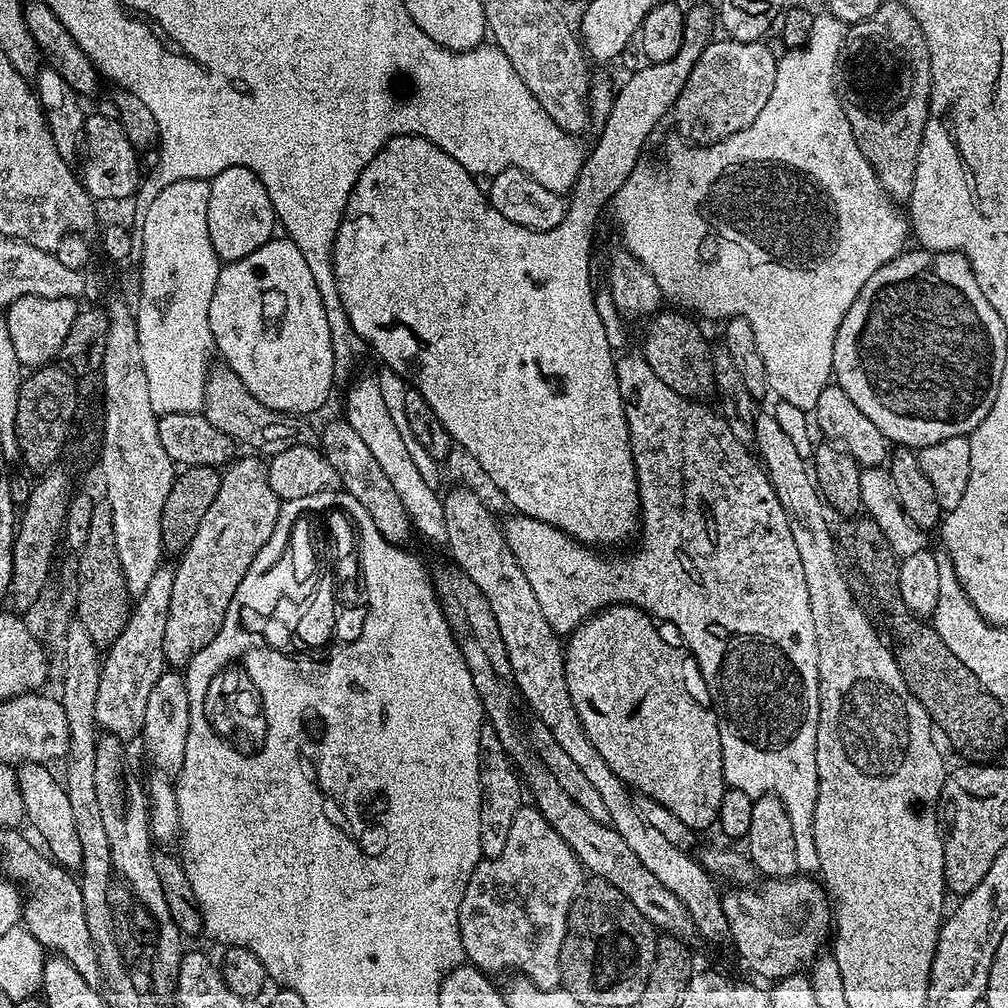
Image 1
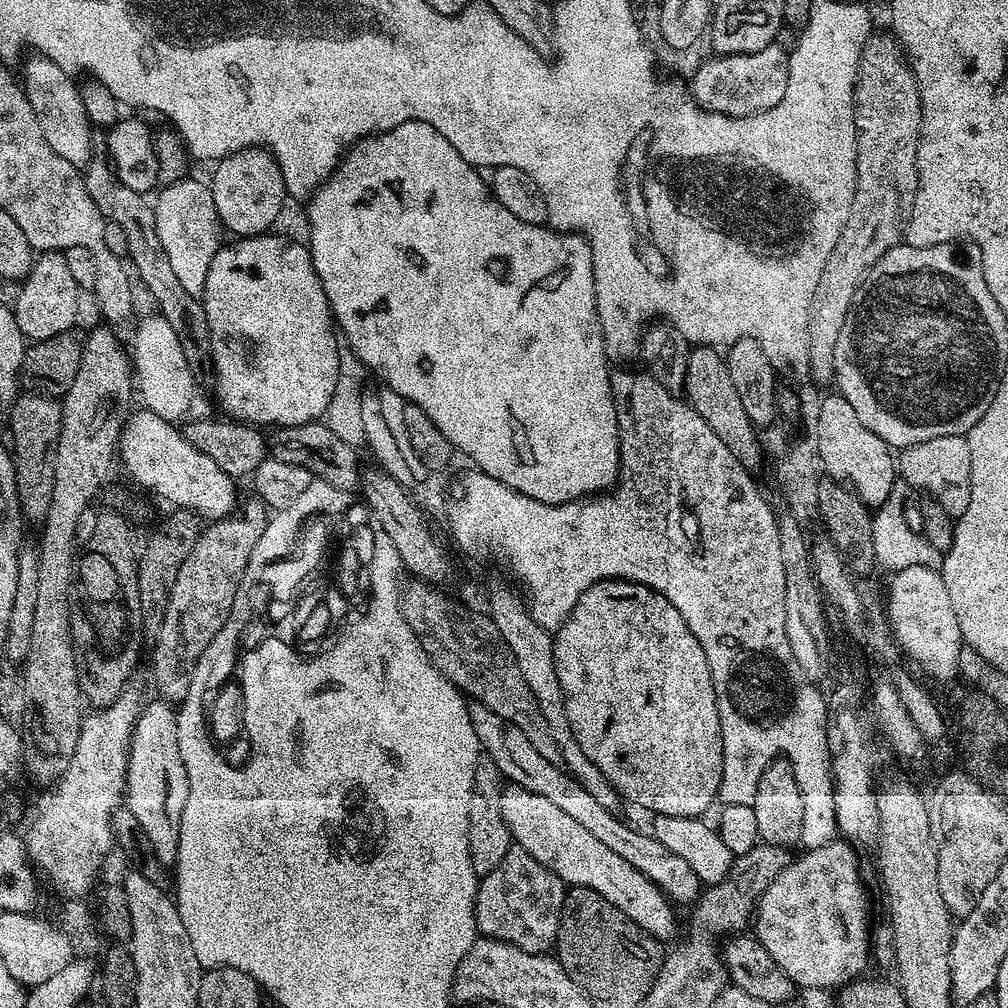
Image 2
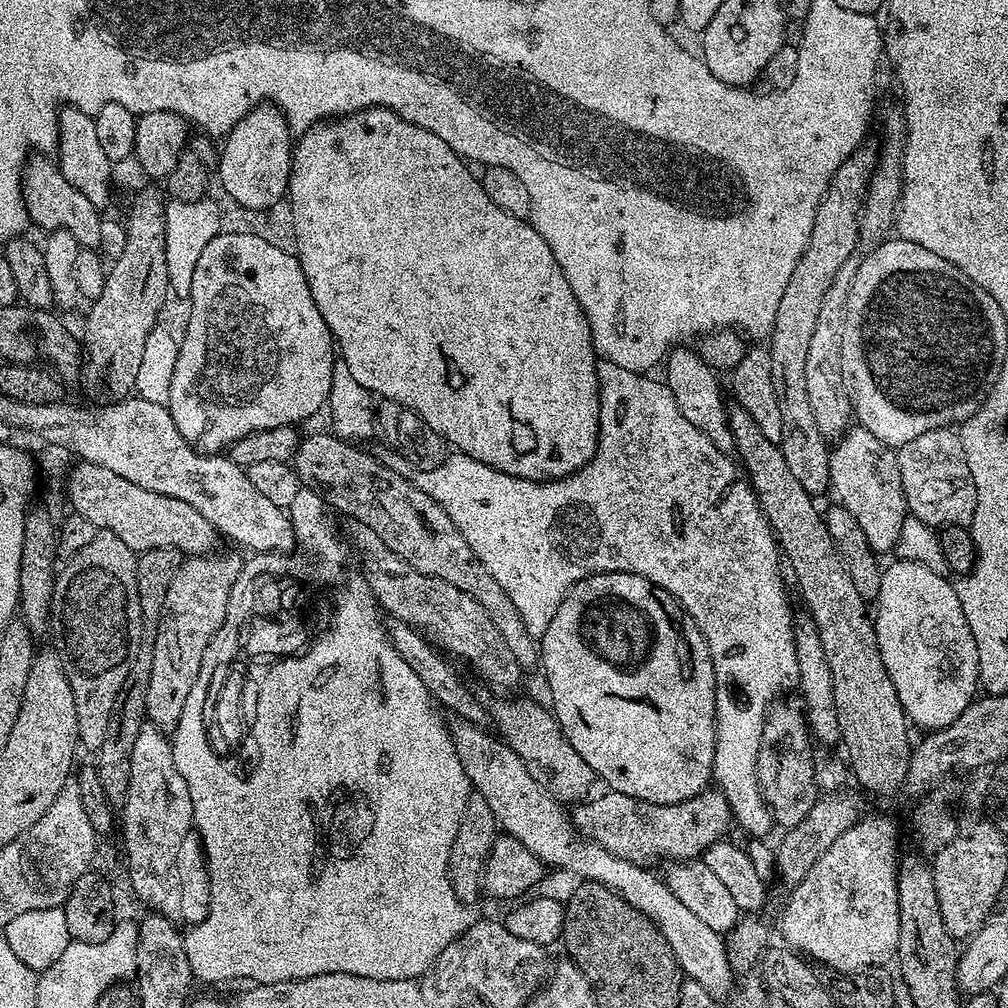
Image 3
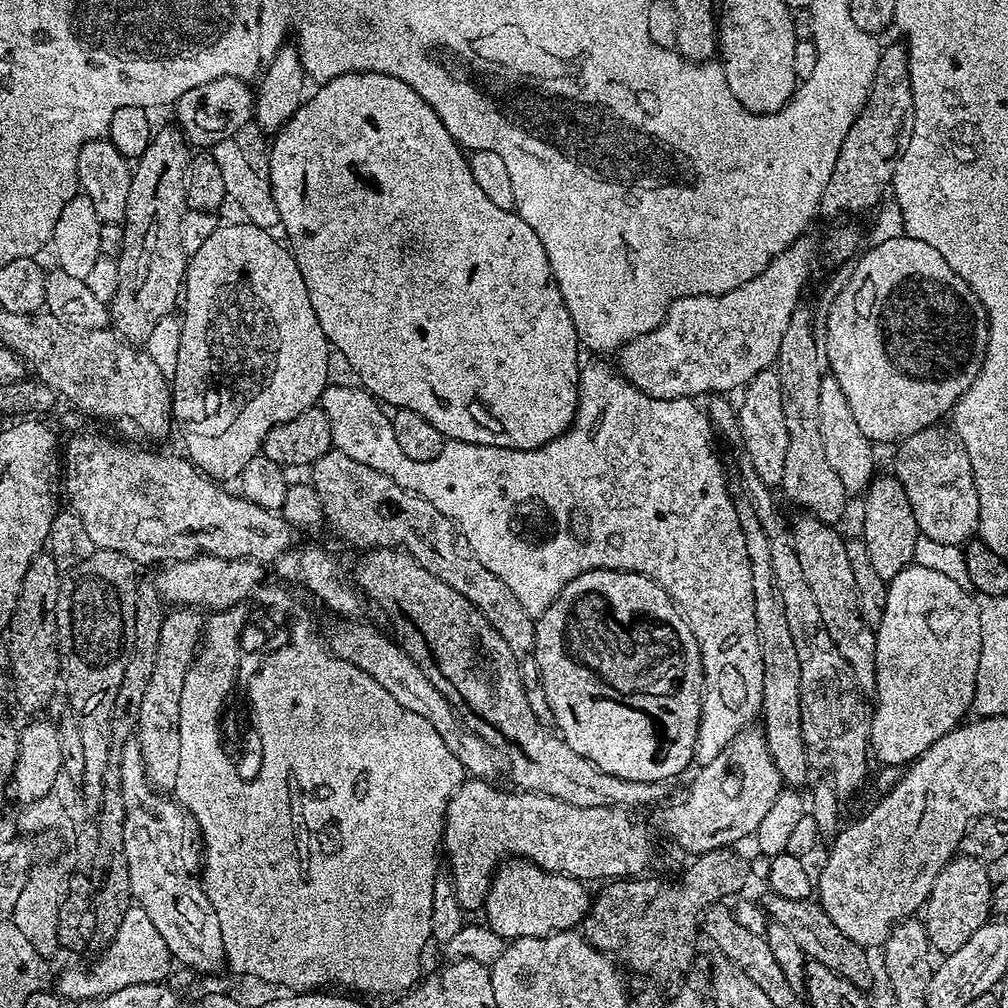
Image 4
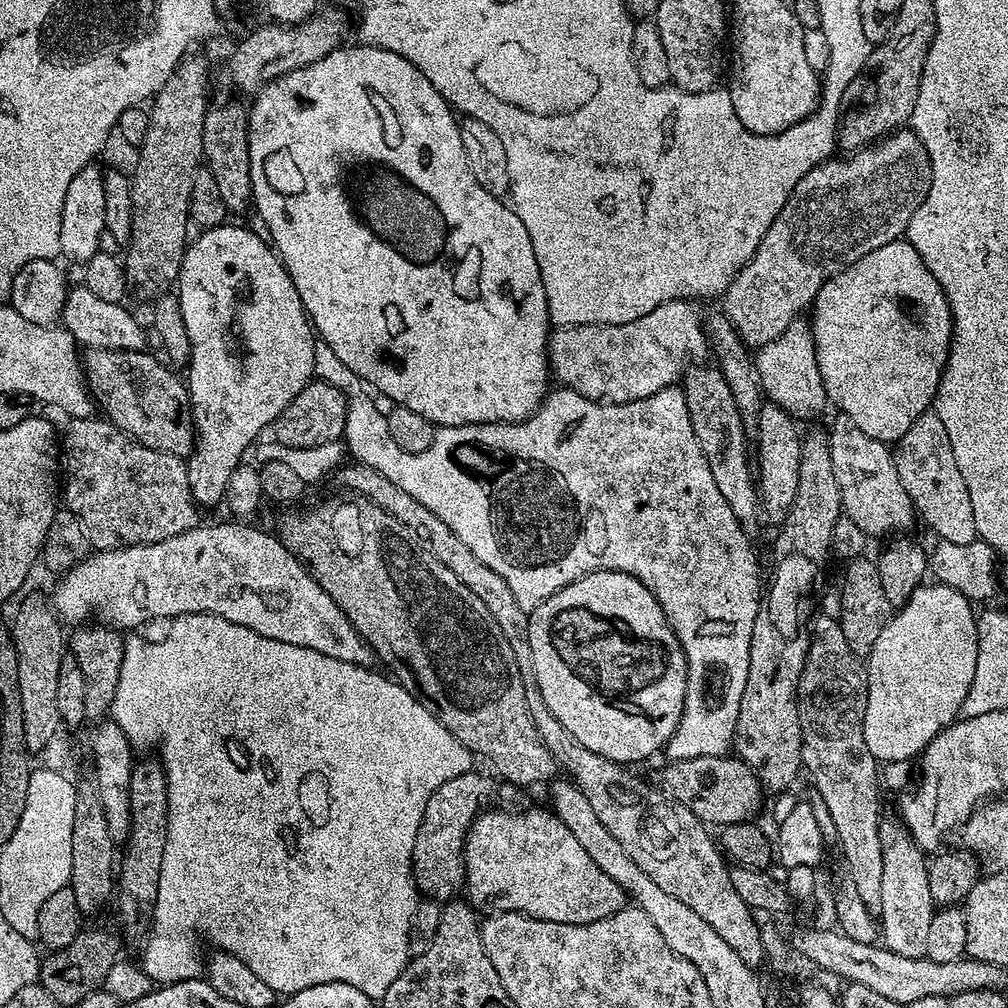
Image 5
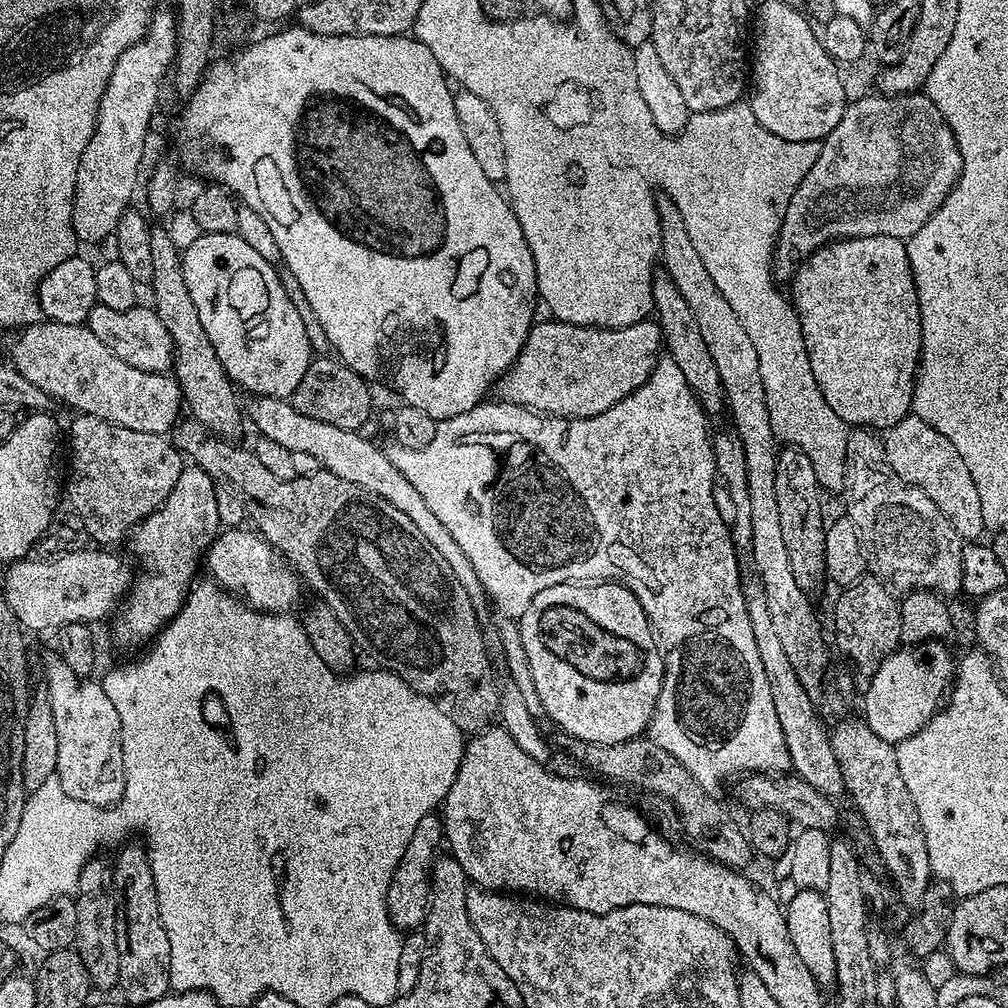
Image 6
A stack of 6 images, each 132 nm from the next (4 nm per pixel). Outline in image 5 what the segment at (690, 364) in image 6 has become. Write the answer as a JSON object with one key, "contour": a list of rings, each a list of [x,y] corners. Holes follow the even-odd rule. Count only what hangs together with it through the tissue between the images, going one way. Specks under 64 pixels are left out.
{"contour":[[[689,367],[682,377],[682,391],[686,398],[686,410],[690,410],[690,422],[698,438],[698,446],[714,474],[714,482],[726,498],[726,506],[734,510],[734,518],[749,538],[756,538],[762,521],[762,499],[758,493],[758,480],[754,475],[754,464],[750,459],[750,436],[744,430],[738,402],[720,372],[719,367]]]}

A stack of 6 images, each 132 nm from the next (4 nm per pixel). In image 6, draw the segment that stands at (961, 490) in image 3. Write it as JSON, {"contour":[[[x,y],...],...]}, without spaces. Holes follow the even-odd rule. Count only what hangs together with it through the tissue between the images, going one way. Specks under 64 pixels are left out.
{"contour":[[[906,415],[902,422],[887,429],[882,436],[884,442],[884,460],[910,486],[922,490],[942,514],[954,526],[954,530],[964,542],[976,542],[985,535],[984,519],[982,518],[982,502],[978,498],[978,489],[974,486],[974,478],[970,478],[970,470],[966,462],[954,450],[950,438],[946,434],[938,434],[934,426],[922,422],[922,418]]]}

